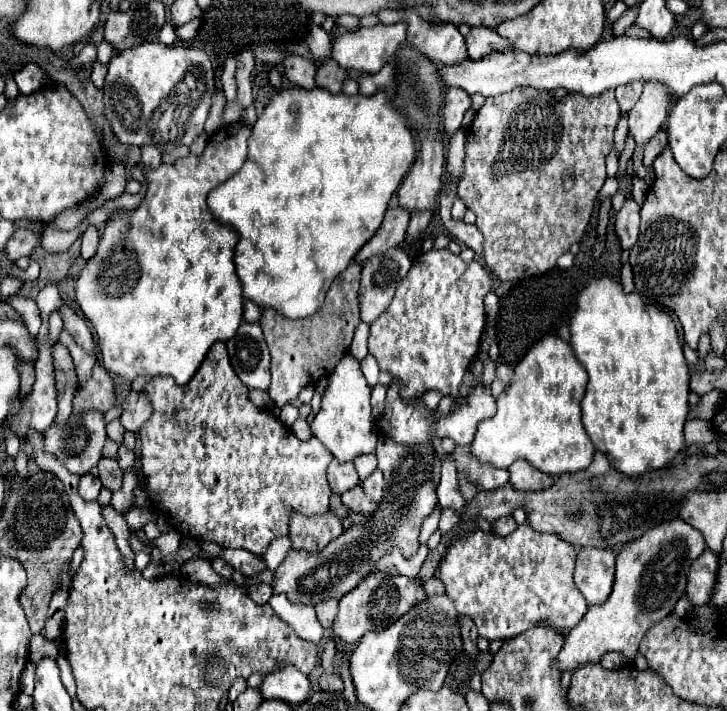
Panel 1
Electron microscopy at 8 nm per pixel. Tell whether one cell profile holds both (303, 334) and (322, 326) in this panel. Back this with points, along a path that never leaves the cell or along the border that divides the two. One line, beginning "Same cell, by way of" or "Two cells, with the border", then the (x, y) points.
Same cell, by way of (312, 329)

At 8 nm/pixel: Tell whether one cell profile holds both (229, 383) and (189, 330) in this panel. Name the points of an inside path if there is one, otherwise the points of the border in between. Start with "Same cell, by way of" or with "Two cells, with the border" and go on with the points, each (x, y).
Two cells, with the border (149, 378), (170, 376), (173, 377), (173, 380), (178, 385), (186, 385), (204, 362), (212, 345), (215, 345), (218, 341), (225, 342)

